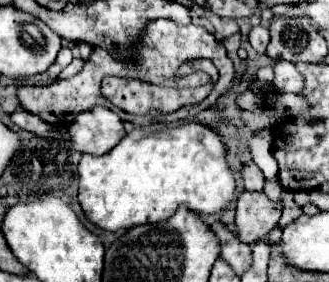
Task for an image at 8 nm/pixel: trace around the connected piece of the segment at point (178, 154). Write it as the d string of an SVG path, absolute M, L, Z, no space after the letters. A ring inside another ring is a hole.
M185 123L173 127L163 137L133 129L109 153L93 157L83 155L79 161L79 203L91 223L105 231L131 229L135 225L157 223L169 219L181 205L197 215L219 213L237 197L237 183L227 163L225 139L211 127L201 123Z

